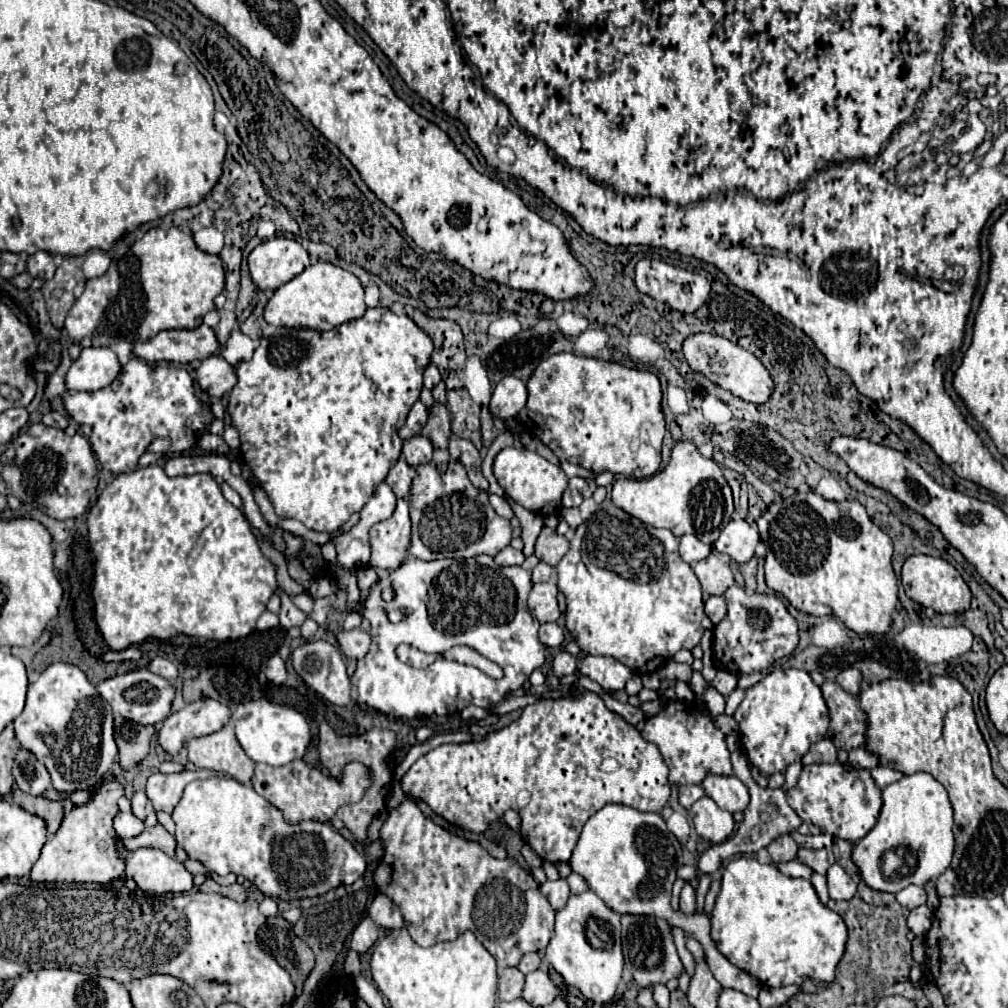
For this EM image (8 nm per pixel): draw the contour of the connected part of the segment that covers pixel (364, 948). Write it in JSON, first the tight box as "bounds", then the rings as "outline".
{"bounds":[350,917,378,955],"outline":[[[364,917],[354,929],[350,938],[350,948],[359,955],[367,952],[378,939],[377,927],[368,917]]]}

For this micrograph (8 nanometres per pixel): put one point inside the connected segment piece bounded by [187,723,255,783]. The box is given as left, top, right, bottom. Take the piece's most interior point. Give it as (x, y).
(219, 751)

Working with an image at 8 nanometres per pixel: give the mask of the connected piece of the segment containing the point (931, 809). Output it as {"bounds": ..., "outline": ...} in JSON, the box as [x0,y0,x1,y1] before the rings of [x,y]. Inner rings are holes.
{"bounds":[851,773,953,893],"outline":[[[929,773],[903,775],[899,781],[883,789],[883,807],[875,827],[855,843],[851,853],[853,863],[859,867],[861,879],[877,891],[899,893],[907,885],[925,885],[929,879],[939,877],[953,859],[953,807],[945,787]],[[889,849],[905,849],[905,863],[911,865],[911,873],[905,877],[883,875],[883,853]]]}

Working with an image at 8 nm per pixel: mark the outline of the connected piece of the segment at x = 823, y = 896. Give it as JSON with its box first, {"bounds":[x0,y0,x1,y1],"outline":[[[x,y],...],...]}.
{"bounds":[811,873,829,903],"outline":[[[813,873],[811,875],[811,883],[813,883],[813,887],[815,887],[815,891],[817,891],[819,899],[821,899],[821,903],[827,903],[829,895],[827,895],[827,879],[825,879],[825,875]]]}

